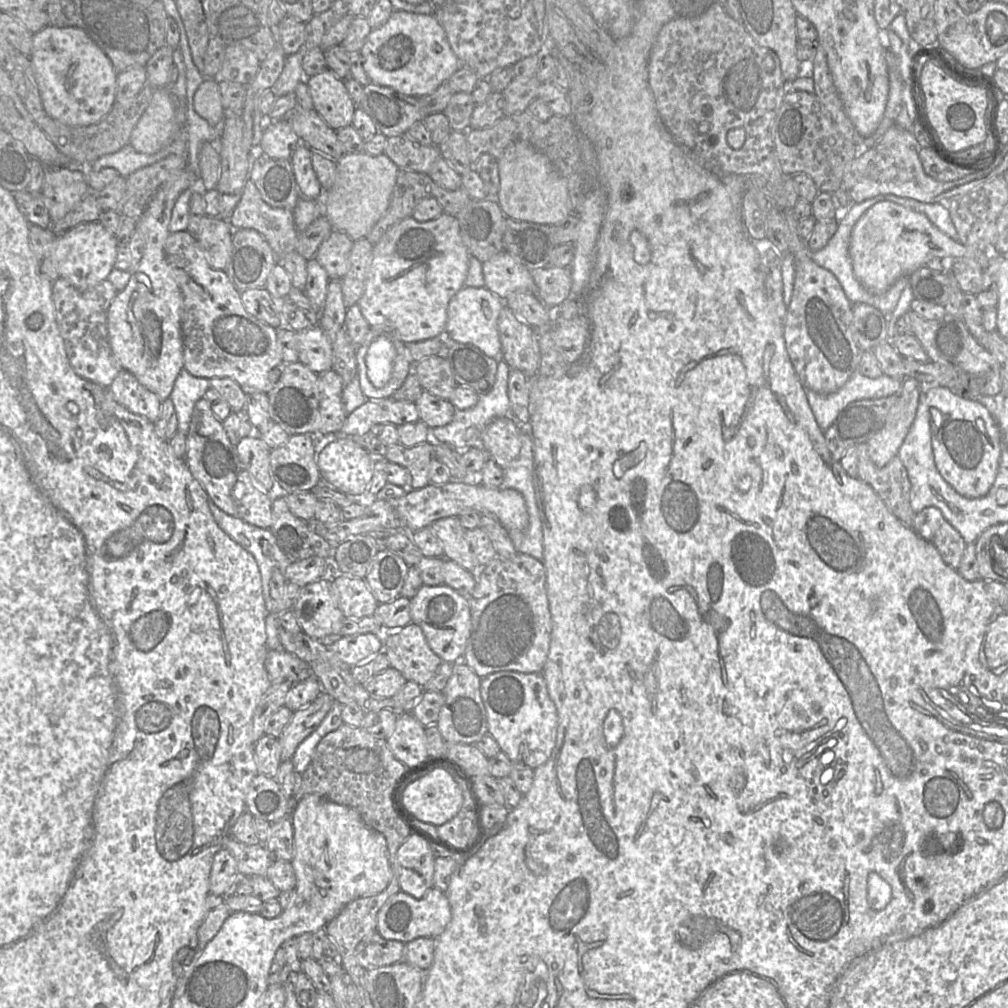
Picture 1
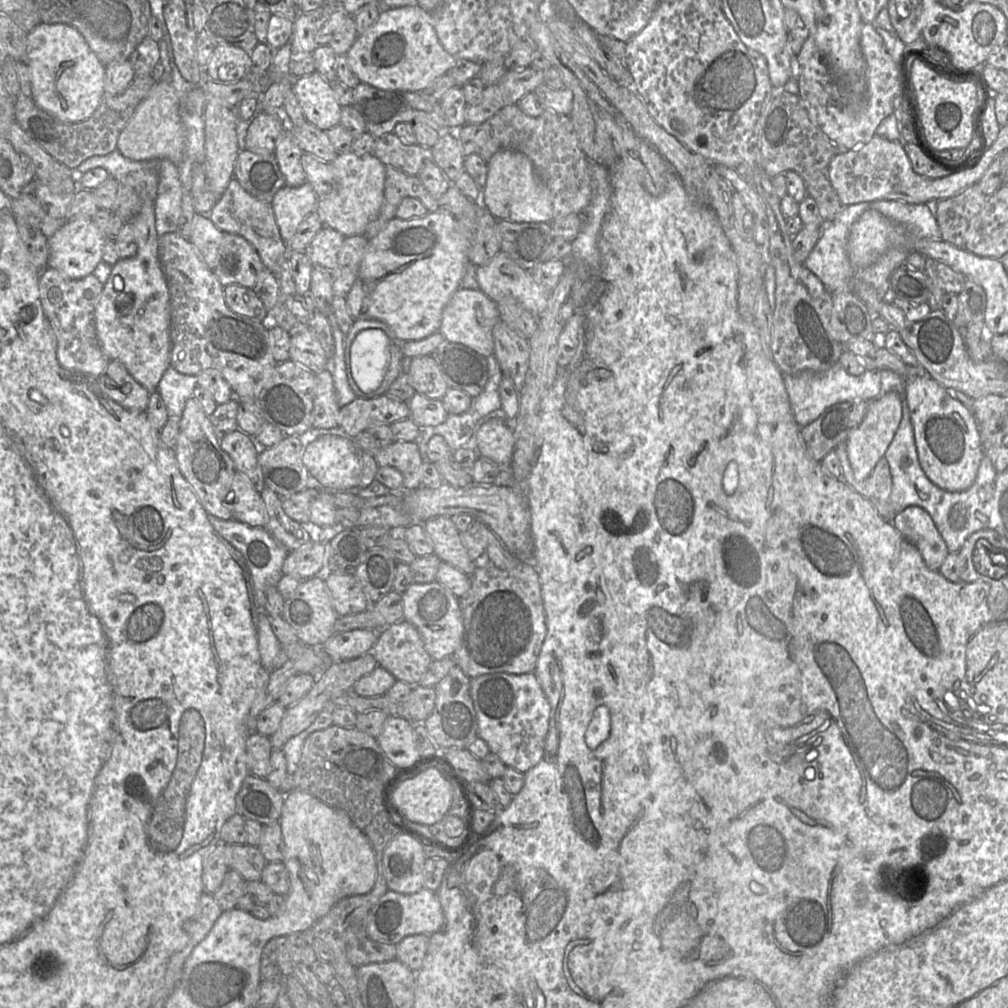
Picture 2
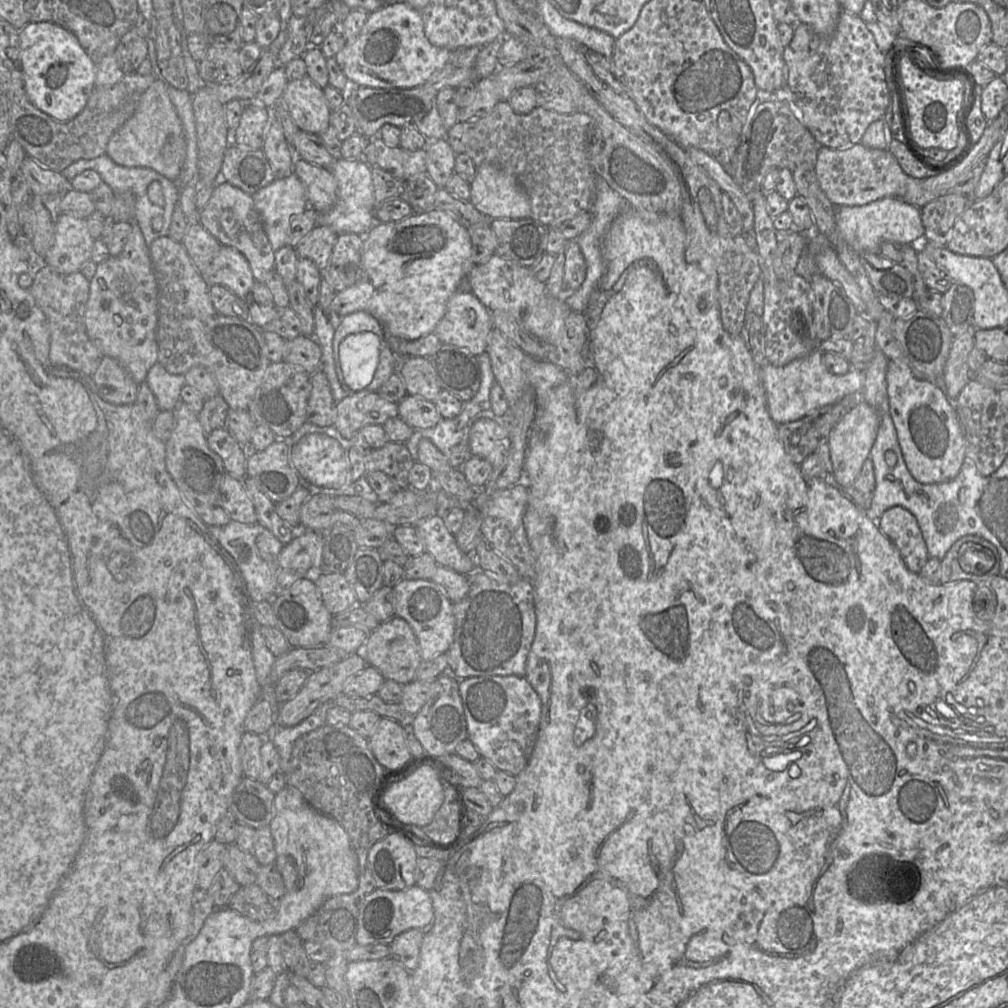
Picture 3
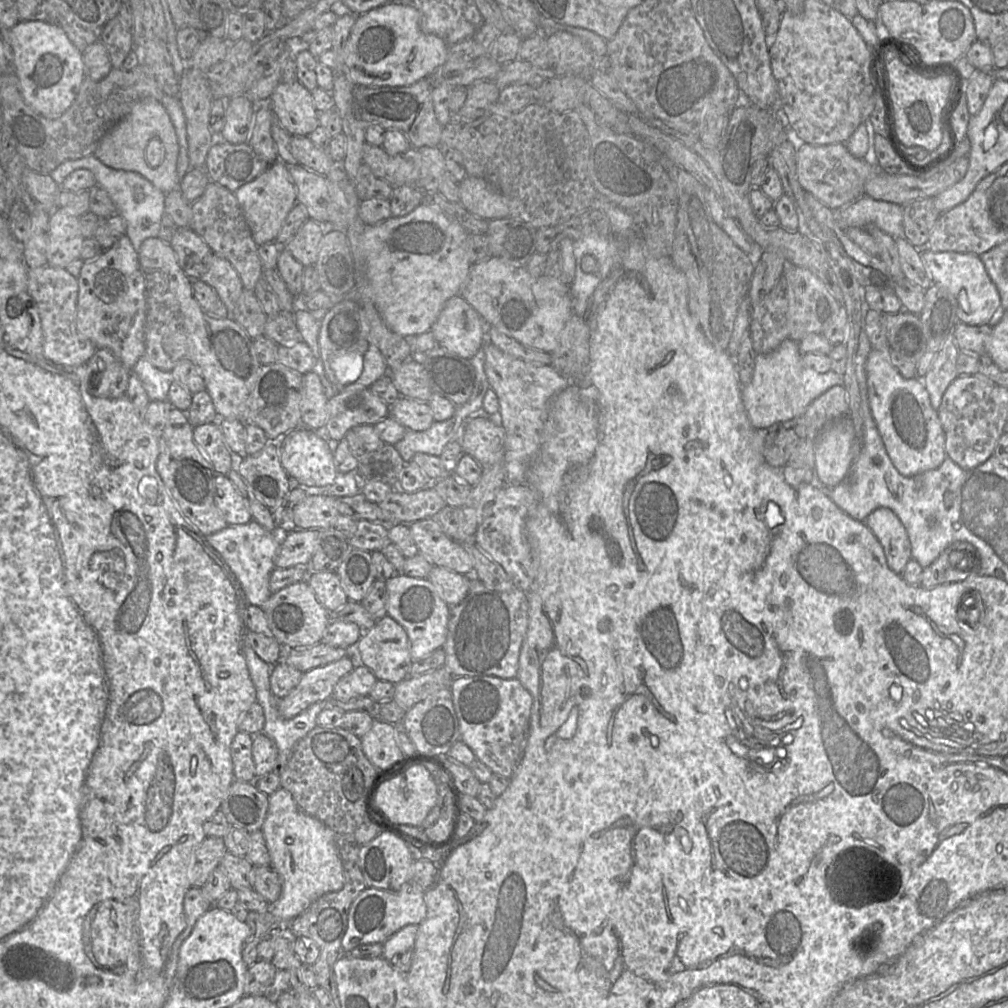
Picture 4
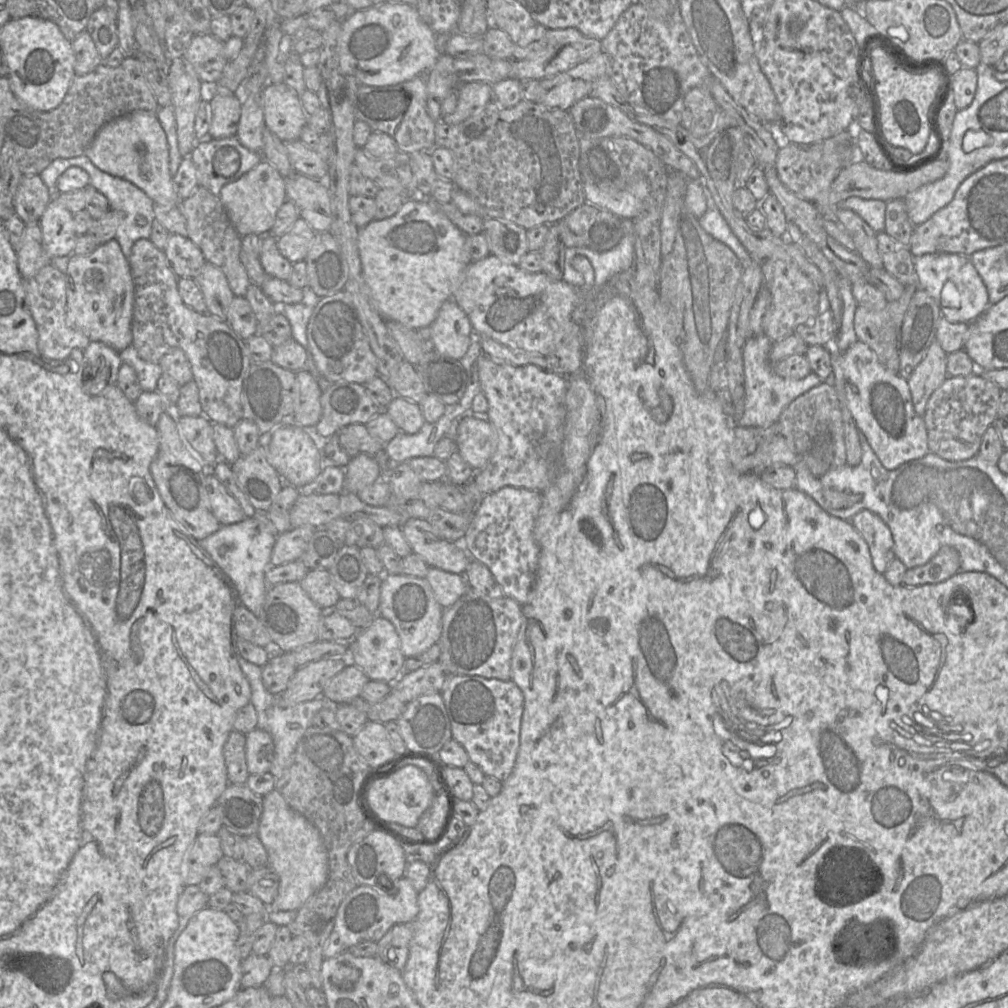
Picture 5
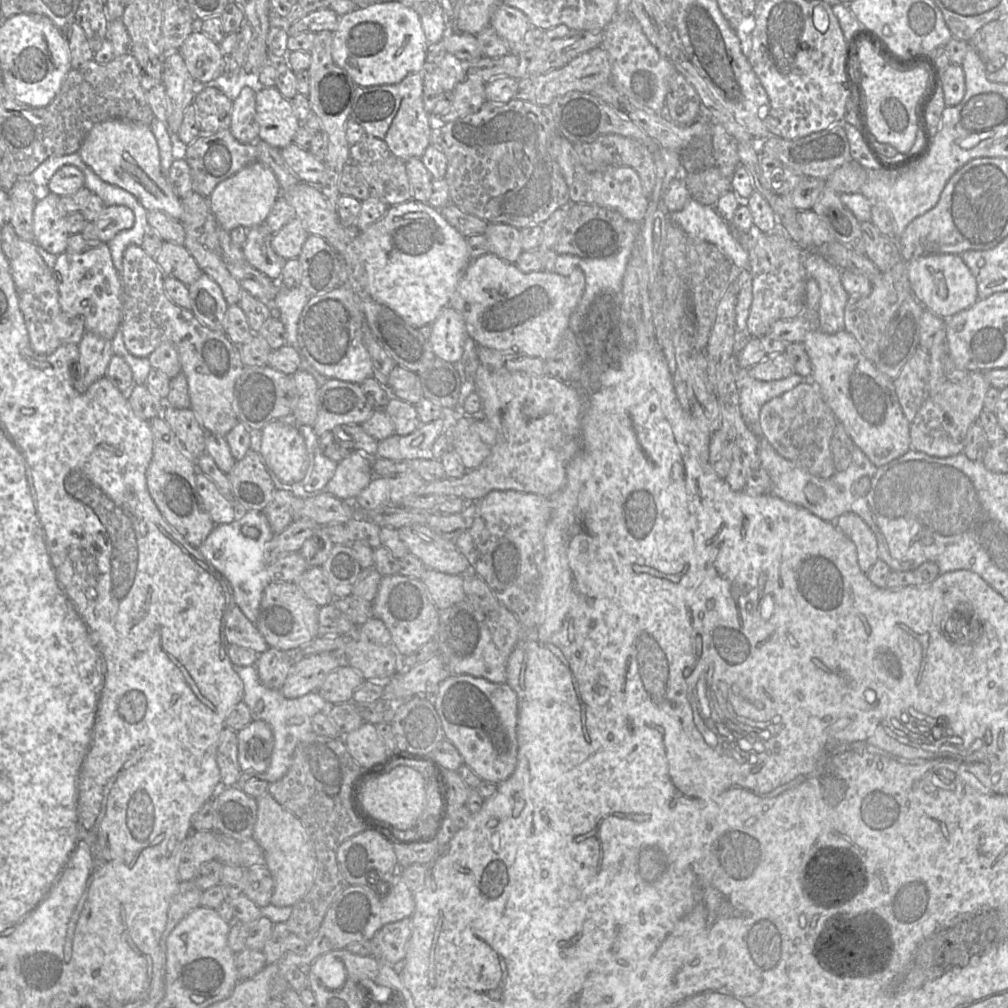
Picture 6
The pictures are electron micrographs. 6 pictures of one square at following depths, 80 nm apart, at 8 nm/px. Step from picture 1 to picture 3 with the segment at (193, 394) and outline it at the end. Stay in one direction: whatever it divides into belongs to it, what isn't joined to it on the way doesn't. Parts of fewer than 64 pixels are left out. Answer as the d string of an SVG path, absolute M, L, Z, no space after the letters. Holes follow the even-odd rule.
M159 363L149 369L145 383L154 394L159 409L168 411L173 411L181 401L181 389L186 385L184 375L171 374Z

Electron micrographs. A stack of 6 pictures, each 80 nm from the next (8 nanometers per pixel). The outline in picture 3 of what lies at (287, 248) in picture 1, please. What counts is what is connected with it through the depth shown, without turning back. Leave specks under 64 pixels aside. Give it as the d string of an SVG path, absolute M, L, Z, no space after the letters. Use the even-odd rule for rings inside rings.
M226 181L215 184L213 193L202 210L198 222L221 246L234 247L247 259L257 283L266 283L275 269L275 250L264 229L262 218L254 206L252 195Z

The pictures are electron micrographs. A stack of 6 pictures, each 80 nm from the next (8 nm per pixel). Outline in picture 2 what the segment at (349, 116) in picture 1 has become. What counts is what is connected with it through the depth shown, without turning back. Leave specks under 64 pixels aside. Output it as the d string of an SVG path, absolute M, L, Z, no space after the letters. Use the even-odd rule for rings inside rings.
M320 74L293 79L292 91L309 123L323 131L340 125L342 107L335 100L332 83Z

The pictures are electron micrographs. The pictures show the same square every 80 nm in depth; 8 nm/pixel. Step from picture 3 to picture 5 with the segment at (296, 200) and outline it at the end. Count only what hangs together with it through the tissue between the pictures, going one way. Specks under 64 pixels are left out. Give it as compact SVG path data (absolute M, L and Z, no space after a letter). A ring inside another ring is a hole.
M263 160L237 180L224 185L219 198L232 225L241 236L264 236L273 226L277 211L287 199L285 178L271 163Z

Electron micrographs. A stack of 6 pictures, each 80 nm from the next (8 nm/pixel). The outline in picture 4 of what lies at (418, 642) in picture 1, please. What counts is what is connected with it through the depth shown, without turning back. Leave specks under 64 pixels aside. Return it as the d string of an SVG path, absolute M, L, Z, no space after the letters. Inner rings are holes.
M386 615L378 619L372 628L364 631L356 647L362 664L369 668L378 680L398 684L408 677L413 662L410 640L403 626L392 617Z

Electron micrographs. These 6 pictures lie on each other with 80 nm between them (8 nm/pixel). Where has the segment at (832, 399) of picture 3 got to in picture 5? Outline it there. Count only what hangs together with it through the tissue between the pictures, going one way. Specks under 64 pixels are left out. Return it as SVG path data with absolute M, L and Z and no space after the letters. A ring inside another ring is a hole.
M751 336L746 340L742 348L744 390L745 390L742 412L739 413L737 404L736 403L733 404L733 408L735 409L735 422L738 426L766 428L770 425L775 425L784 409L793 400L795 400L802 394L806 393L810 389L816 387L820 383L827 381L821 379L814 373L807 375L803 379L783 378L776 375L772 370L772 366L775 362L771 361L769 358L769 352L774 342L776 341L771 341L768 337L765 336Z

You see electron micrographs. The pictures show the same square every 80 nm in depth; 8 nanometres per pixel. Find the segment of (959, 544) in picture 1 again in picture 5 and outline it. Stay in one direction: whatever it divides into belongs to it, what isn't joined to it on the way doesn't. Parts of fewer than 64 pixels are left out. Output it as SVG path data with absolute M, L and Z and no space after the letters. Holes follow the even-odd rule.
M868 510L857 513L850 522L867 543L874 569L883 574L888 564L895 559L893 537L889 527L878 515Z

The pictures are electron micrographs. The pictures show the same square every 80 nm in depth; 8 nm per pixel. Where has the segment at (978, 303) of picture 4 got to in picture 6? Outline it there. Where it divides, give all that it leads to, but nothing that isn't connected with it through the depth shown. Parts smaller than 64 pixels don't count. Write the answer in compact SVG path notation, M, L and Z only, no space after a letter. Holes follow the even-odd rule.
M959 254L920 256L907 262L906 269L912 293L929 311L941 318L968 309L979 299L976 278Z

